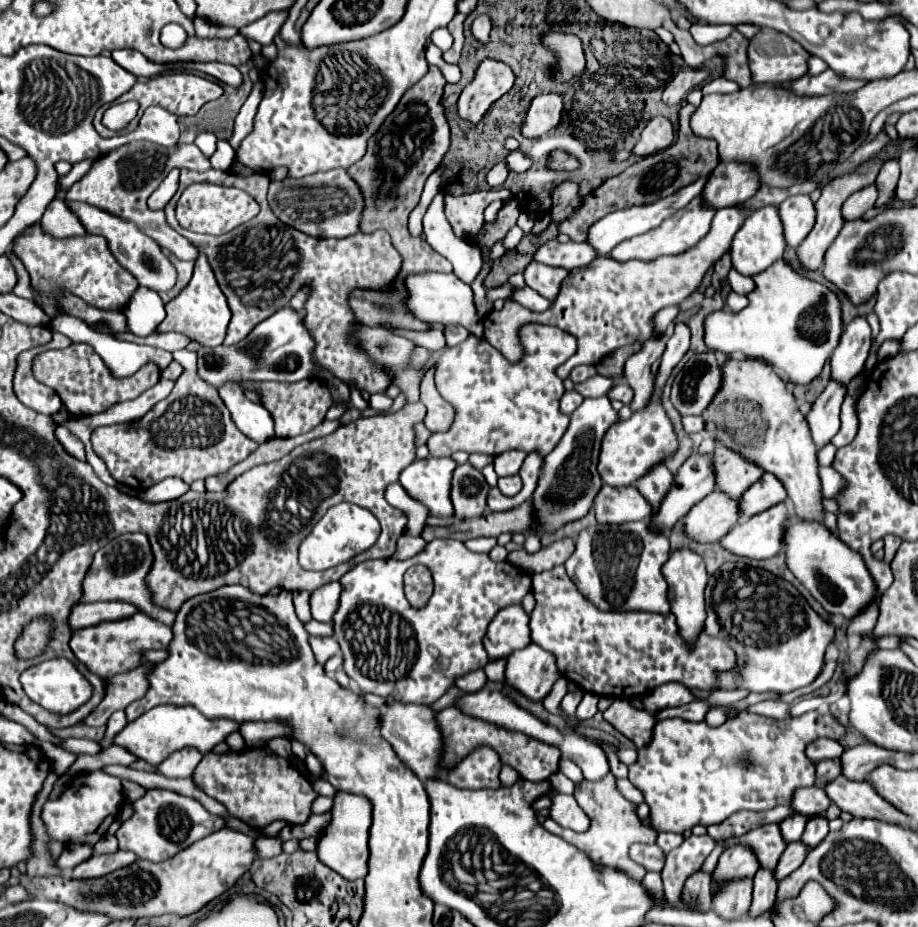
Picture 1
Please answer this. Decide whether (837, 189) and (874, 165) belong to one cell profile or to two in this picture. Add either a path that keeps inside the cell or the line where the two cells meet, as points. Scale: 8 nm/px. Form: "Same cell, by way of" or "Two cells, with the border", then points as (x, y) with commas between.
Same cell, by way of (858, 180)

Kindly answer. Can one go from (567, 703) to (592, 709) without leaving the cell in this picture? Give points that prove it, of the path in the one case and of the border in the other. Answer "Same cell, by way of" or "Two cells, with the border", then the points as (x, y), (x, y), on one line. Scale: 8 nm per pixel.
Two cells, with the border (574, 719), (578, 705), (580, 704), (584, 696), (584, 692)

